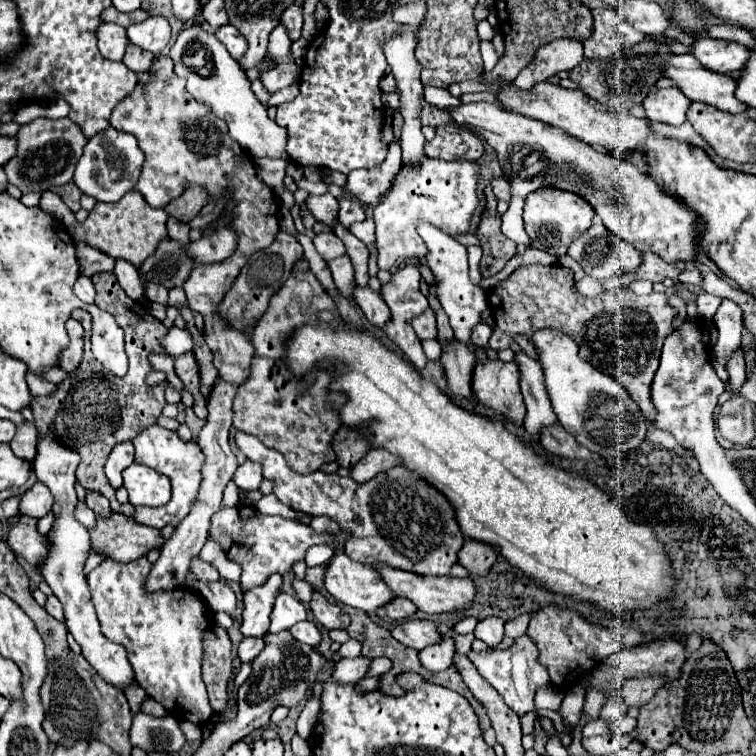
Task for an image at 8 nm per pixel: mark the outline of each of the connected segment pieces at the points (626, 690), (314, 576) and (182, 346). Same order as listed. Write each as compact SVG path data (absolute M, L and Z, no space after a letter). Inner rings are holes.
M633 678L627 680L623 686L623 702L625 706L633 706L633 708L641 708L649 702L649 698L655 696L655 692L661 686L661 678Z
M329 561L325 562L324 564L320 566L307 568L305 581L308 581L309 583L313 585L315 585L315 583L321 583L321 578L324 578L324 569L328 565L328 563Z
M173 326L173 328L165 334L165 338L161 340L161 346L163 346L165 354L167 354L167 356L173 356L173 358L189 352L189 350L191 350L191 344L193 344L193 342L191 342L189 332L187 332L187 330L181 330L181 328L177 328L177 326Z

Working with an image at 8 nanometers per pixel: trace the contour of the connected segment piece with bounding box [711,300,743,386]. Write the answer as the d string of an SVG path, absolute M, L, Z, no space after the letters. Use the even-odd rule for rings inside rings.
M723 300L713 316L713 324L719 332L719 340L717 340L715 356L711 358L711 364L724 385L727 386L728 375L725 369L725 360L741 346L741 334L743 334L741 308L731 304L729 300Z

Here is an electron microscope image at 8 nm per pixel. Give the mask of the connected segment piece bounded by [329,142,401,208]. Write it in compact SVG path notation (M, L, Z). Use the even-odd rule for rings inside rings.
M397 142L389 144L389 156L379 168L369 170L357 170L347 176L346 188L329 185L329 192L337 199L343 194L355 196L363 204L371 204L373 208L385 198L385 194L391 190L393 180L401 168L401 146Z

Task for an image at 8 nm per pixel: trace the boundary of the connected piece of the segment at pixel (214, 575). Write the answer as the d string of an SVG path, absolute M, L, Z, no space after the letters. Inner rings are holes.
M199 556L191 560L191 572L195 574L195 578L201 578L201 580L219 580L217 568L209 562L203 562Z

